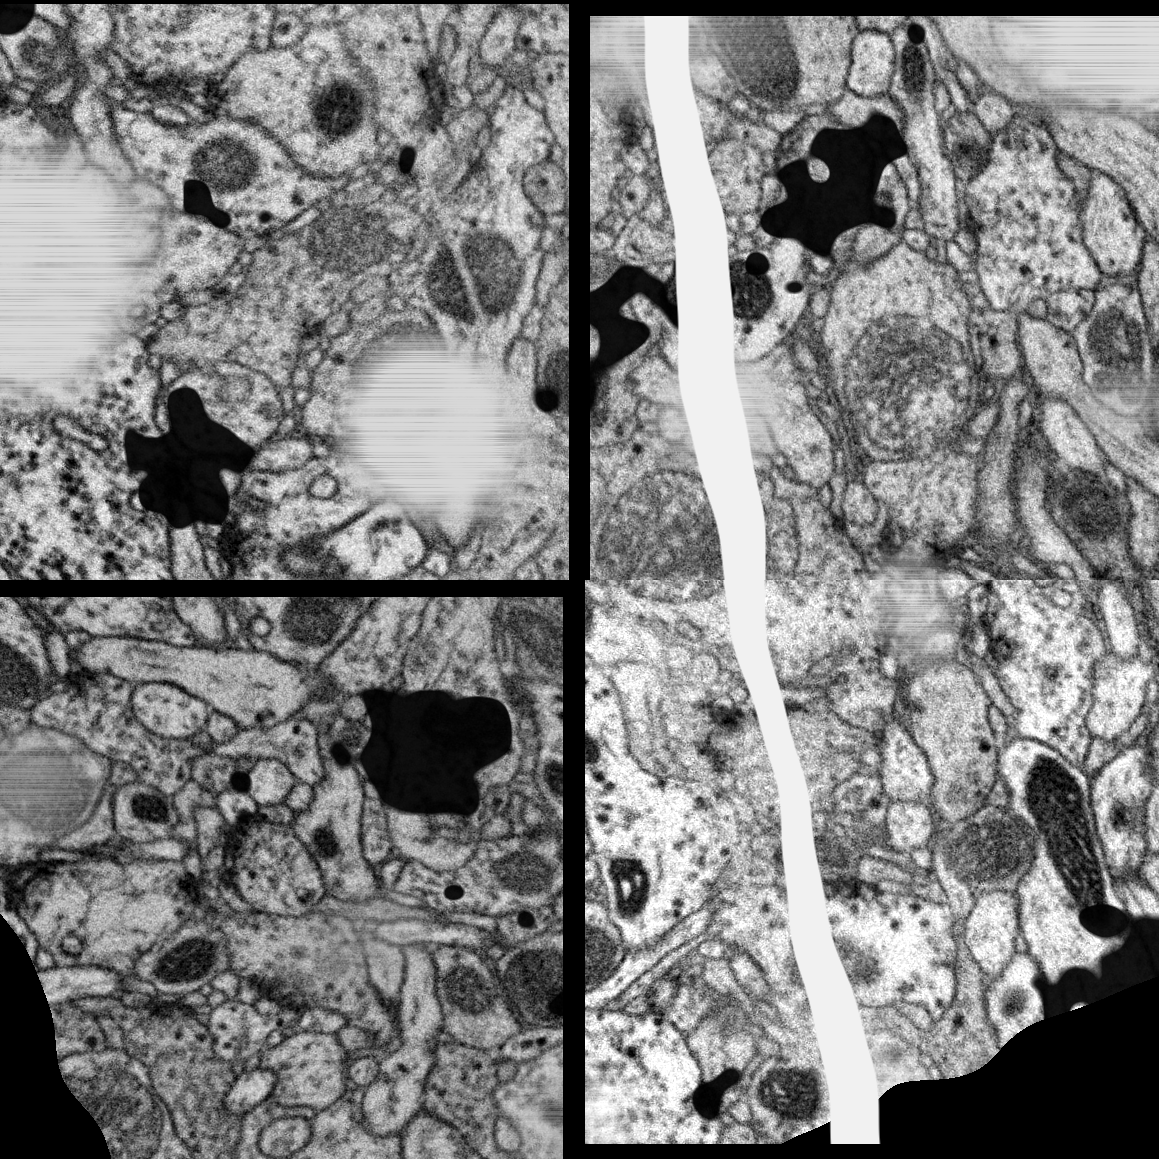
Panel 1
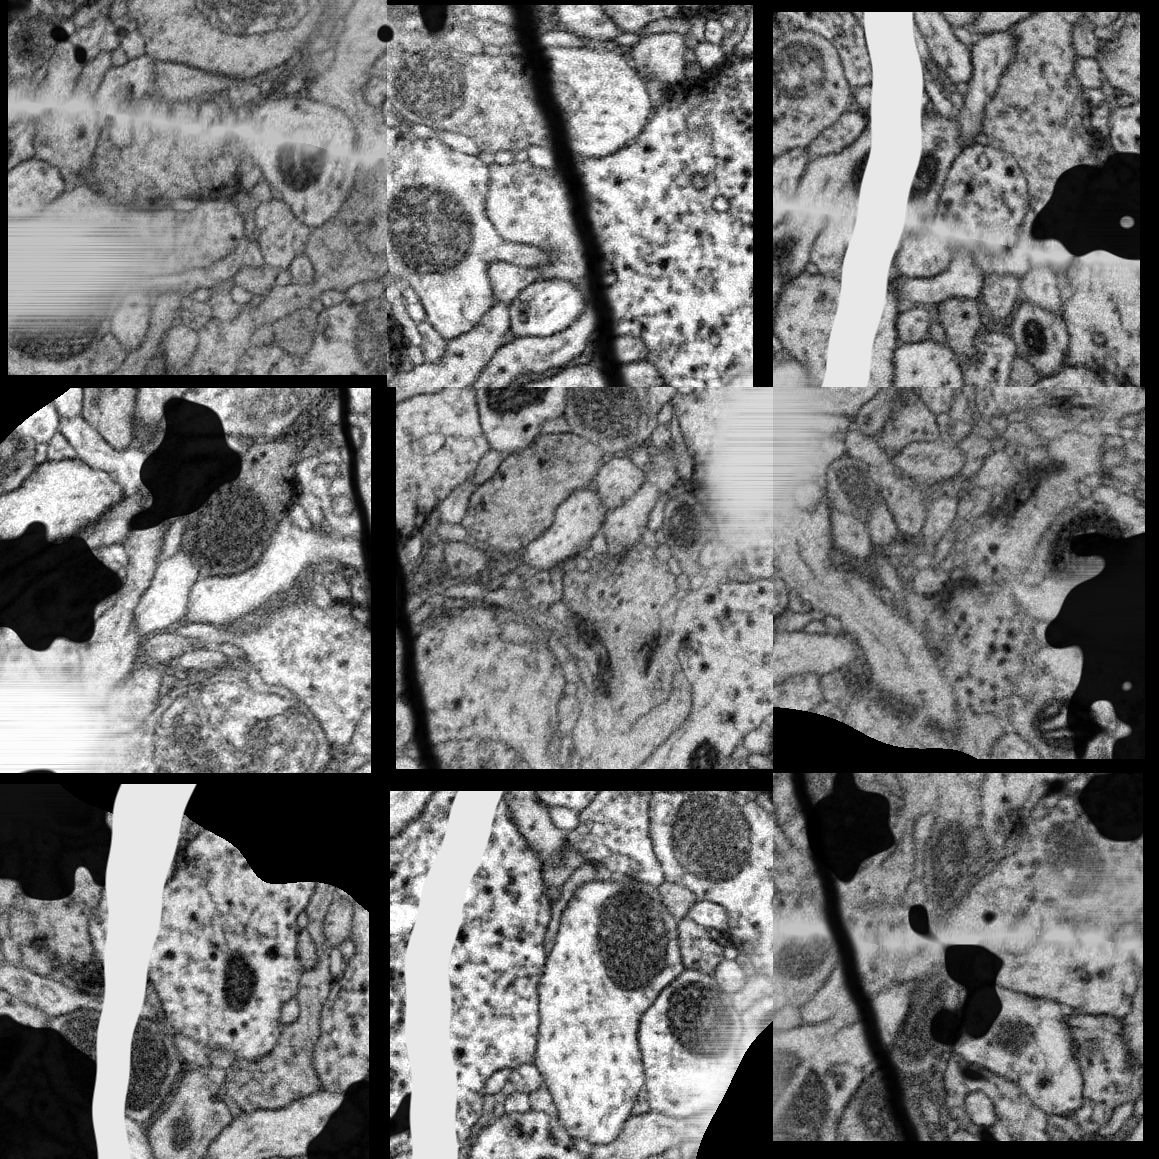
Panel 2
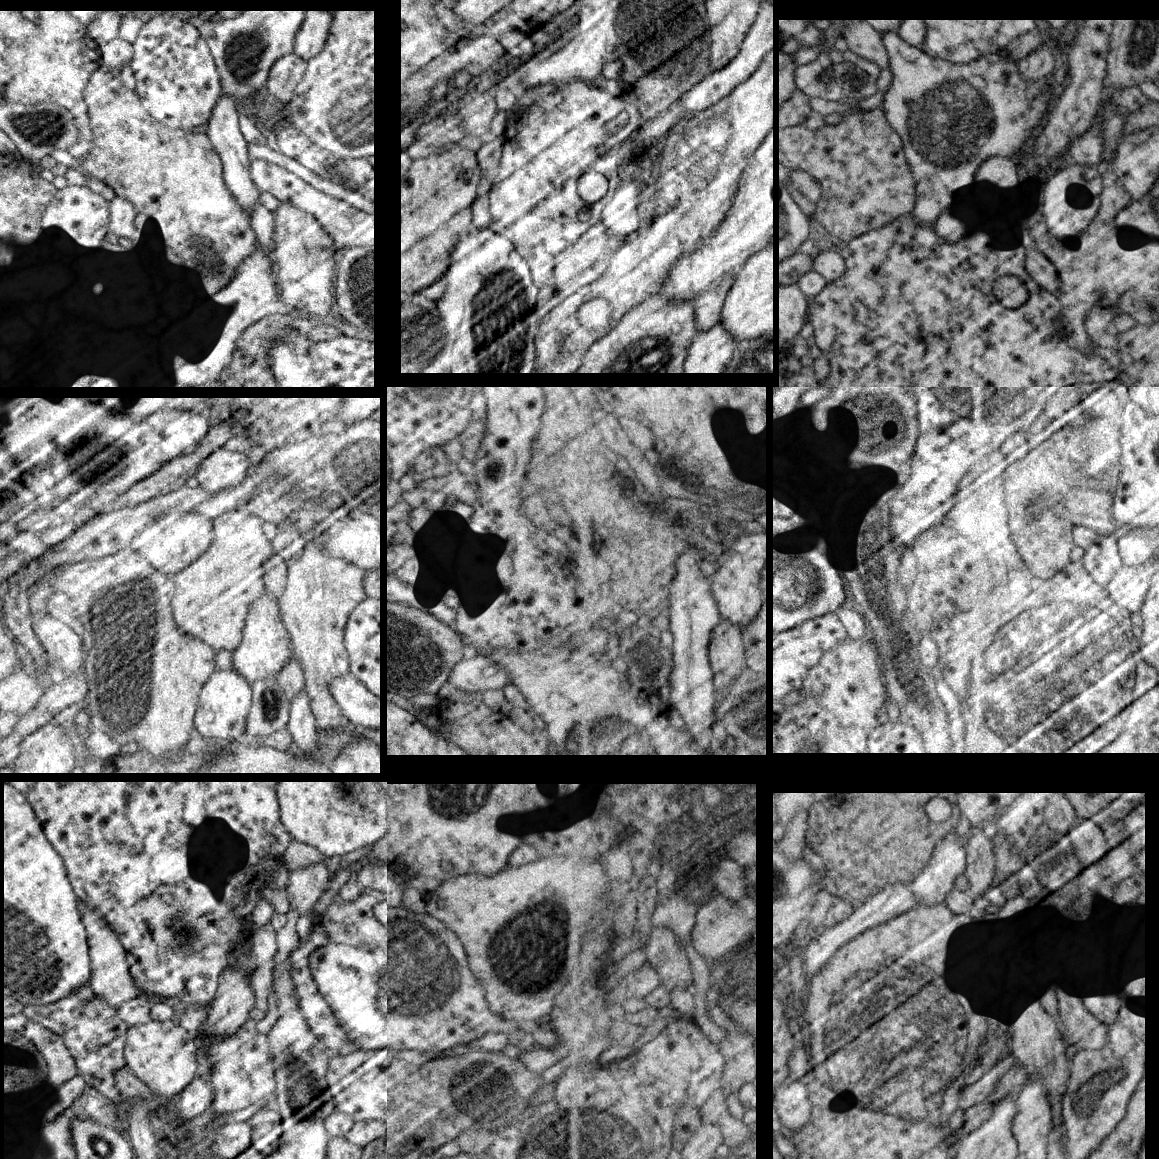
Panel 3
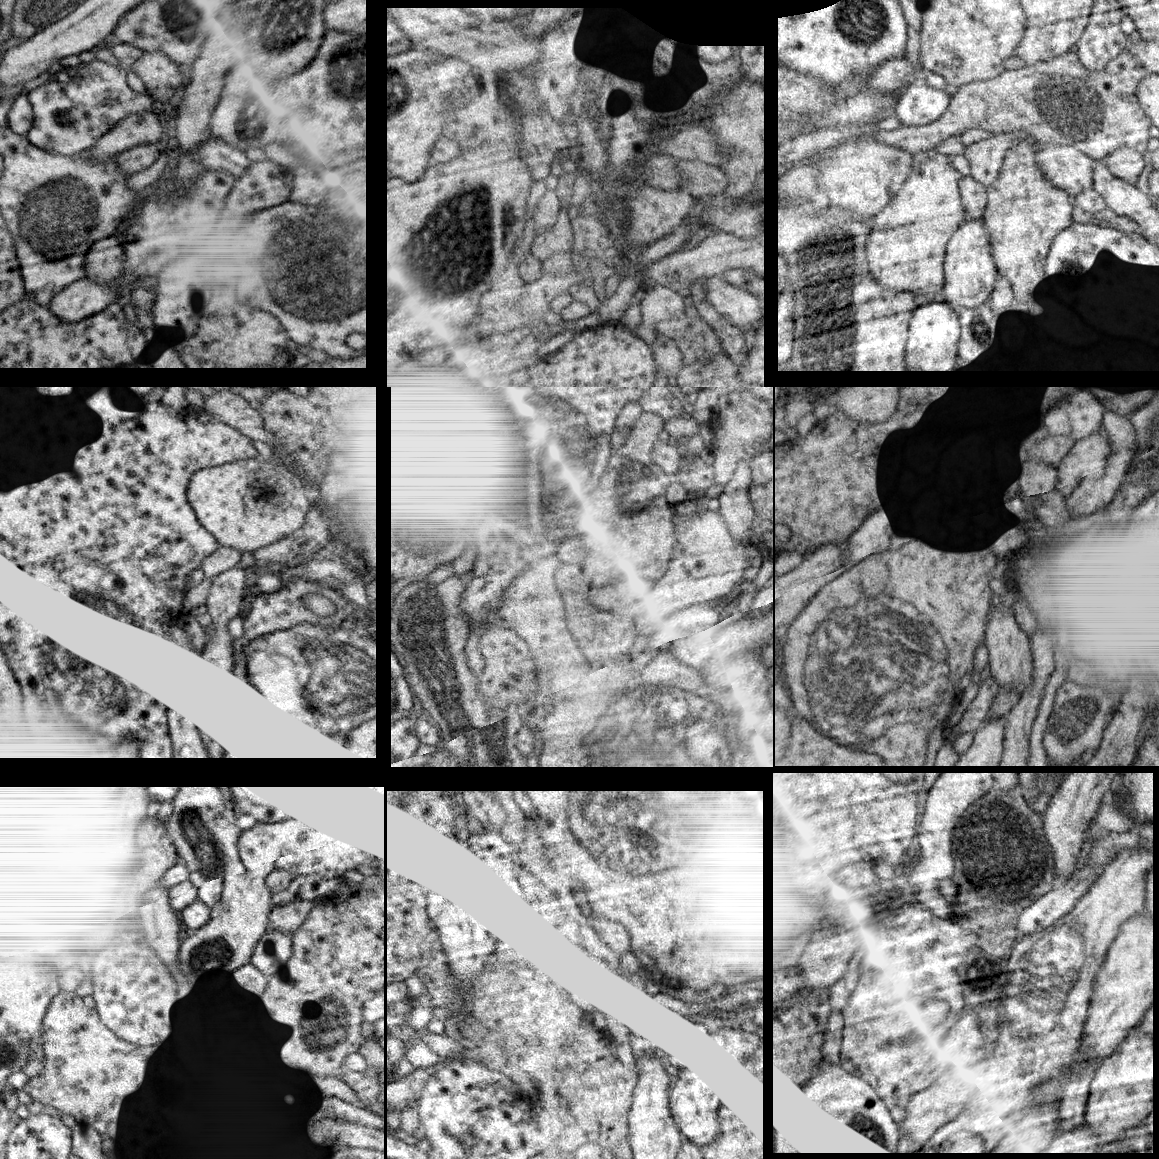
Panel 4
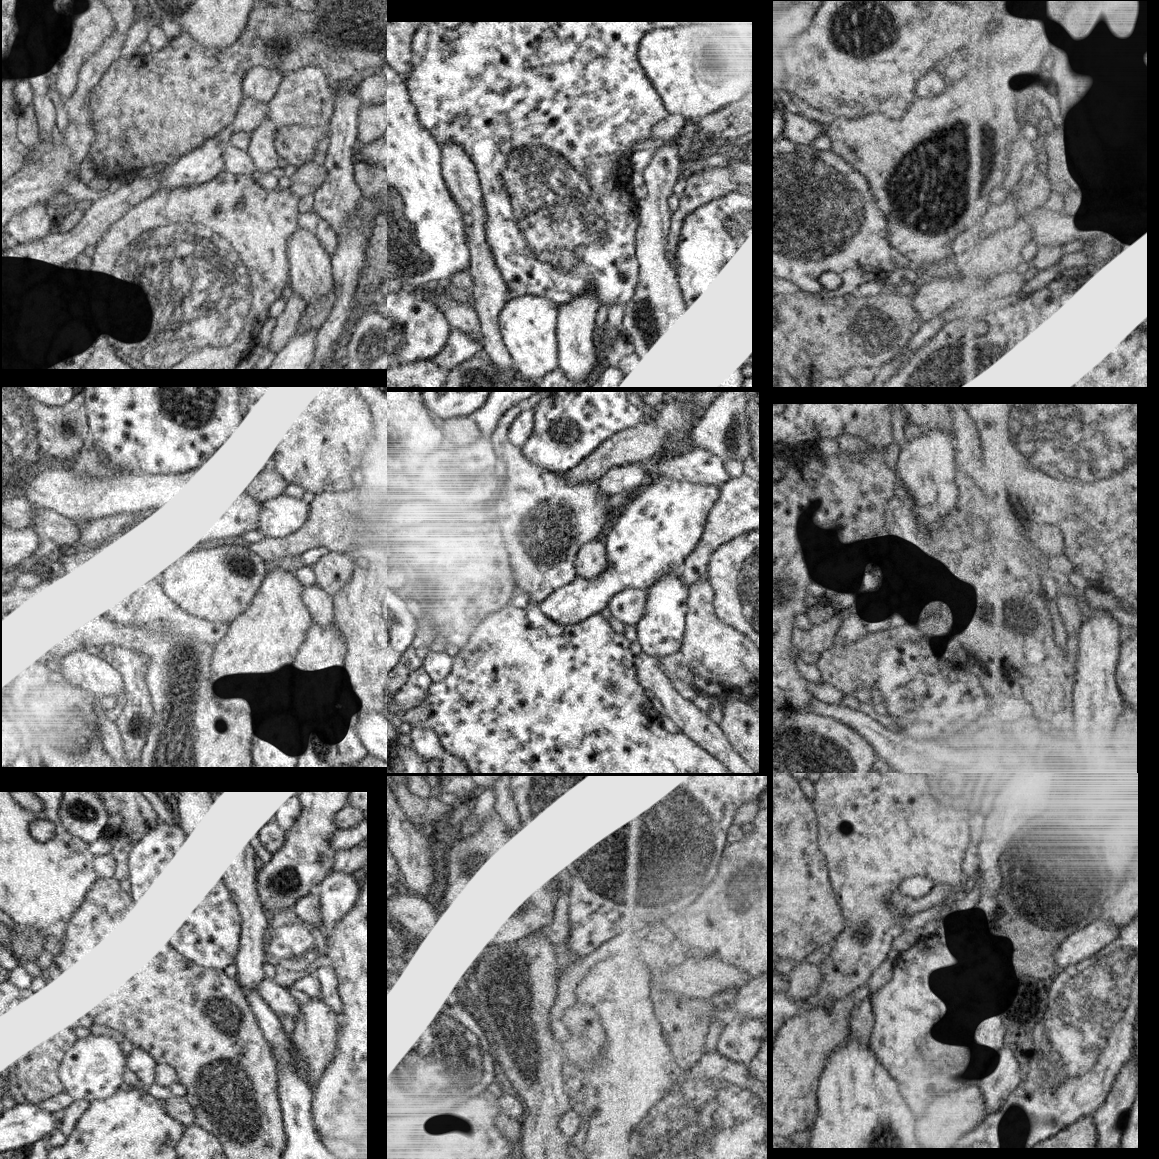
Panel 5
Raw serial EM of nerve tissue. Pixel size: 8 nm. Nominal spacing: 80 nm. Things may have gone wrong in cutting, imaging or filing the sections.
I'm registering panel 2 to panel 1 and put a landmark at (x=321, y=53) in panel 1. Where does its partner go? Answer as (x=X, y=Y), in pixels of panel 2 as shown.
(x=1059, y=590)

